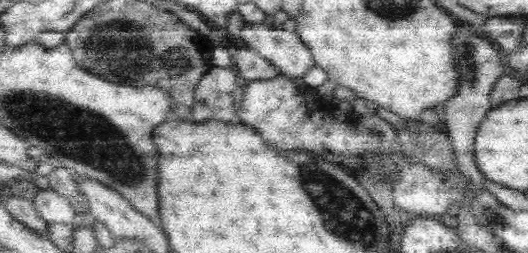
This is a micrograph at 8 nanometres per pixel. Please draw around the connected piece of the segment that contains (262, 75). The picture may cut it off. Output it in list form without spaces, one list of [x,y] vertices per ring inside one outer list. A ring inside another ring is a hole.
[[[248,47],[238,51],[238,57],[234,61],[233,68],[238,72],[240,77],[248,81],[270,79],[281,74],[275,65],[272,65],[266,58],[254,52],[254,49]]]

